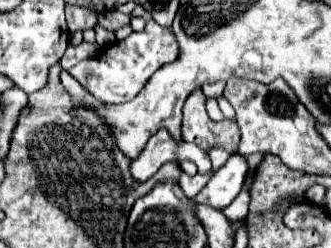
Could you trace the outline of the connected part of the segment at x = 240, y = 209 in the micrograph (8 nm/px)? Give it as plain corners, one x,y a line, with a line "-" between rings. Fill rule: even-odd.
244,183
243,188
234,201
227,206
222,213
232,221
245,220
249,212
250,194
248,186

